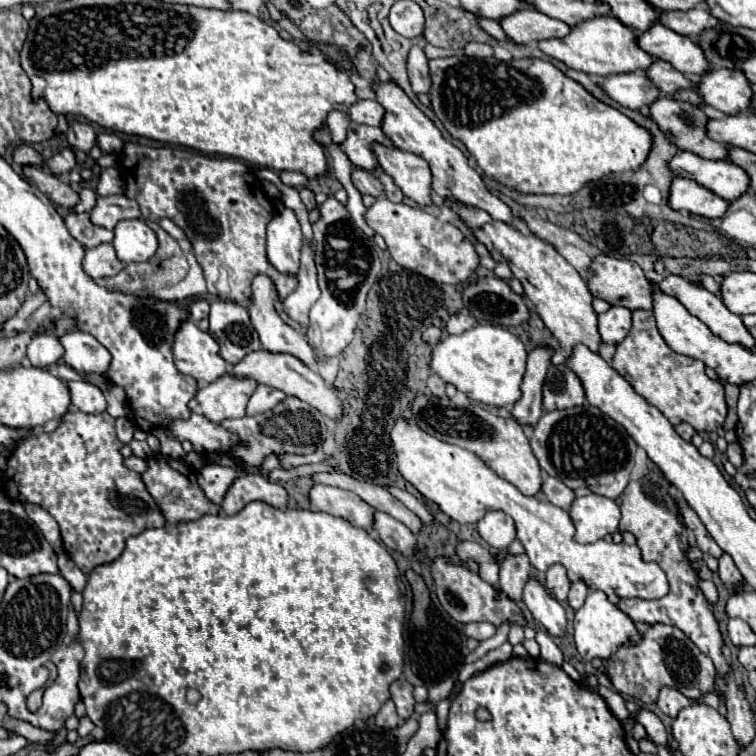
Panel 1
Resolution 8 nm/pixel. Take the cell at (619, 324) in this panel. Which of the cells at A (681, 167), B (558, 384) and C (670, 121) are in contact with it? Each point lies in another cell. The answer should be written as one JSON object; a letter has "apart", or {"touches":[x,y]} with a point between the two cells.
{"A":"apart","B":"apart","C":"apart"}

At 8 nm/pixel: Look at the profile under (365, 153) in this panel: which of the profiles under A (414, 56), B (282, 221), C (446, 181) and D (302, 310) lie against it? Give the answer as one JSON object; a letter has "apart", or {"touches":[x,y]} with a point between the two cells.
{"A":"apart","B":"apart","C":{"touches":[386,136]},"D":"apart"}

